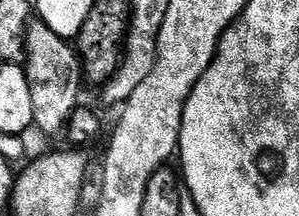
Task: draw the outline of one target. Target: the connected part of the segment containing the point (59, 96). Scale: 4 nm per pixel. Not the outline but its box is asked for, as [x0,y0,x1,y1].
[25,20,84,135]

